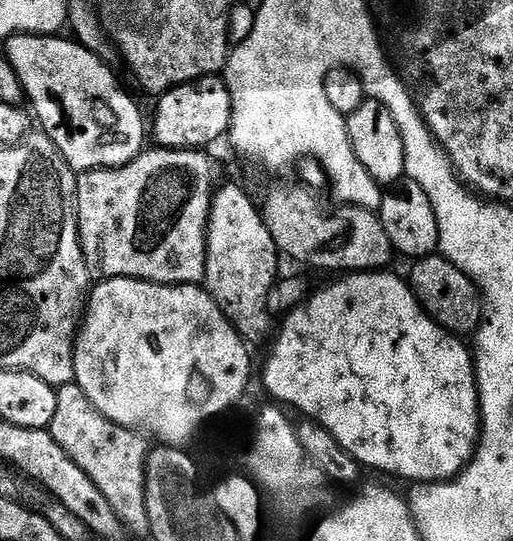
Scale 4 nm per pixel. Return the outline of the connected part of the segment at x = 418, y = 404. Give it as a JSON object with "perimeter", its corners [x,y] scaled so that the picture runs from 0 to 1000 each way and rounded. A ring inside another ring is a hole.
{"perimeter":[[[766,499],[743,501],[694,501],[669,506],[653,523],[628,530],[589,555],[571,575],[556,584],[558,590],[540,606],[532,621],[534,643],[519,664],[519,680],[511,686],[511,701],[526,721],[528,739],[544,747],[559,745],[581,760],[591,760],[595,773],[618,778],[628,791],[678,835],[708,865],[731,863],[737,871],[754,871],[760,878],[778,878],[784,885],[799,885],[807,893],[860,893],[864,885],[883,885],[895,878],[910,856],[924,843],[932,826],[936,802],[936,754],[932,750],[932,699],[924,693],[924,656],[918,643],[908,641],[895,621],[869,612],[840,582],[819,564],[807,545],[797,521],[776,508],[766,508]]]}

